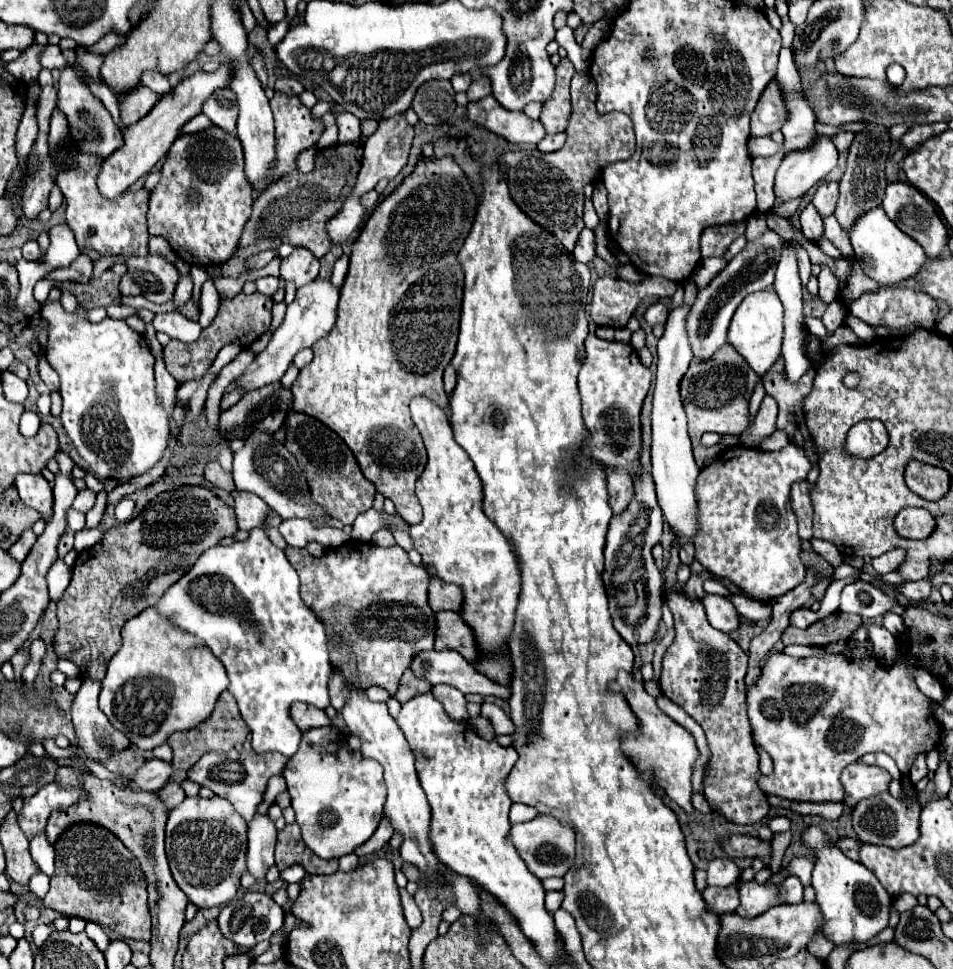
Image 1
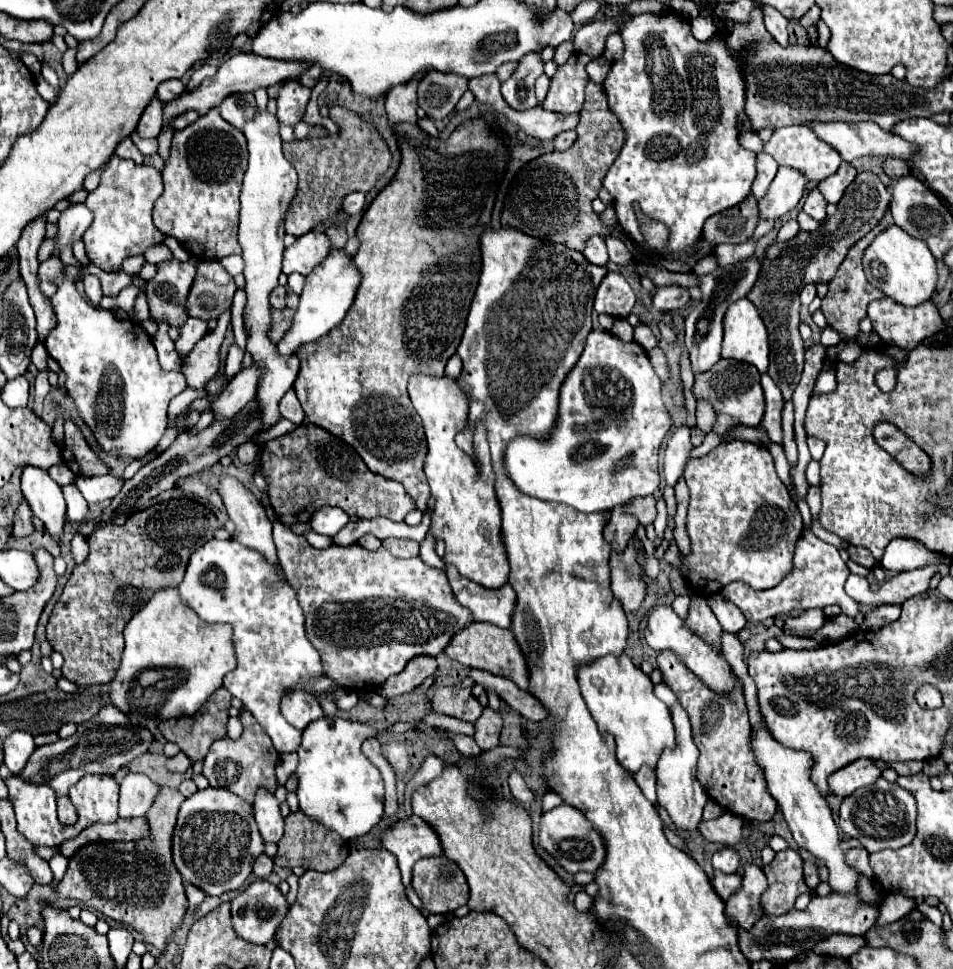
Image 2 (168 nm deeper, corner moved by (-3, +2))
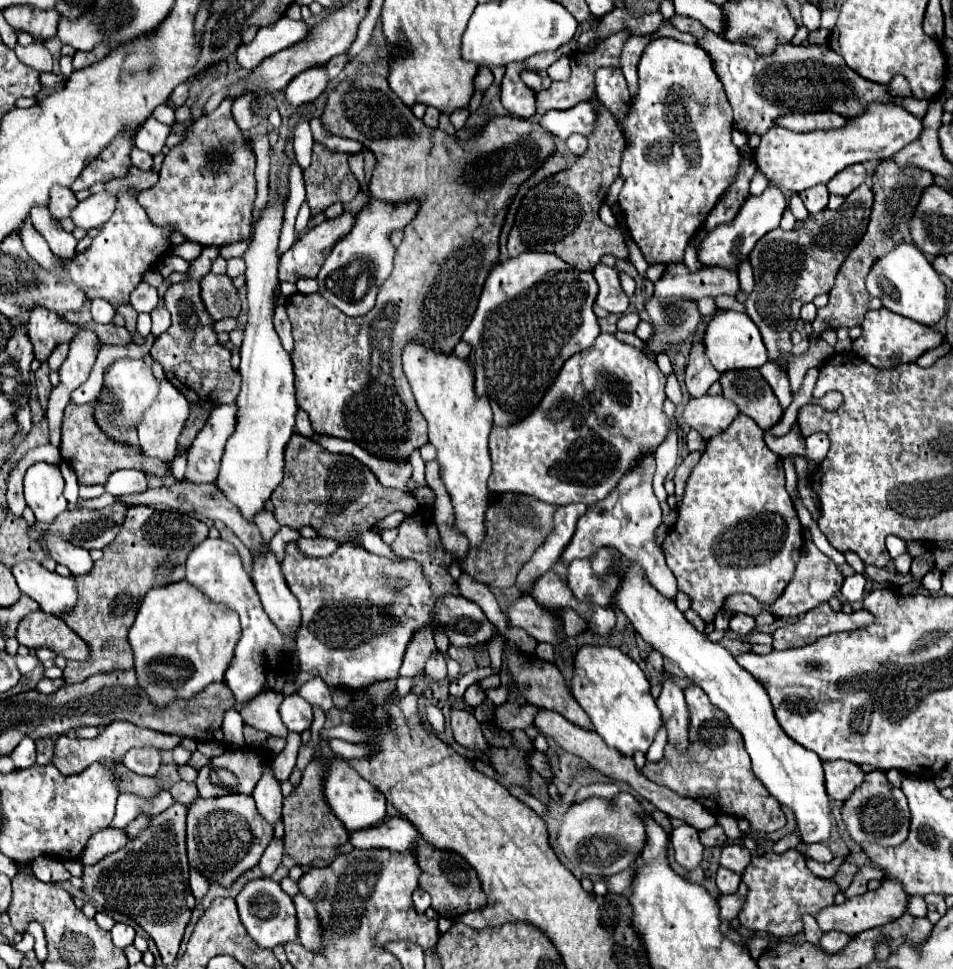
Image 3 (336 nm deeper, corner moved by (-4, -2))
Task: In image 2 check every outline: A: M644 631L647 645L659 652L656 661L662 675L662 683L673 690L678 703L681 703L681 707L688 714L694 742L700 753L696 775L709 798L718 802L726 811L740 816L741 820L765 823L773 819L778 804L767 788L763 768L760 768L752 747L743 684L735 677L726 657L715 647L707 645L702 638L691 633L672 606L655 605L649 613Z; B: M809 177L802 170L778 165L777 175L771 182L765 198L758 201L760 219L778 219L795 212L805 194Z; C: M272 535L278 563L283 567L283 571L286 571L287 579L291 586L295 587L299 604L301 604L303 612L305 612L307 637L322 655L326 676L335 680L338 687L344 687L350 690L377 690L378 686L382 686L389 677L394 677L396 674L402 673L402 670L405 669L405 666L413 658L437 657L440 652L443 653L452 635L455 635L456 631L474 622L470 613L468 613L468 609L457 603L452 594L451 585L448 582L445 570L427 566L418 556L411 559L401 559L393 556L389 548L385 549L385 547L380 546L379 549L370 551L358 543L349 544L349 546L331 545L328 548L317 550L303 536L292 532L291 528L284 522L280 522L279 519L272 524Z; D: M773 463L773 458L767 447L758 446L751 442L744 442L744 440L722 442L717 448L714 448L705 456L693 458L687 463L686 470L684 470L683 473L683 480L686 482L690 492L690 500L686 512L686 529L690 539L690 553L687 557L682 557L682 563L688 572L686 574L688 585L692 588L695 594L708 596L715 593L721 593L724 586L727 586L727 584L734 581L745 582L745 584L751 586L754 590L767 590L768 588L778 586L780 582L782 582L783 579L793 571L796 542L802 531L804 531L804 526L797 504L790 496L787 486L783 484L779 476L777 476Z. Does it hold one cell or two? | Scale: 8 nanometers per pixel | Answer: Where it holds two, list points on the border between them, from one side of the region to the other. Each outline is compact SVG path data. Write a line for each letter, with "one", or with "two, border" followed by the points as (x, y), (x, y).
A: two, border (659, 652), (662, 649), (674, 651), (705, 684), (722, 694), (731, 690), (735, 677)
B: one
C: one
D: one

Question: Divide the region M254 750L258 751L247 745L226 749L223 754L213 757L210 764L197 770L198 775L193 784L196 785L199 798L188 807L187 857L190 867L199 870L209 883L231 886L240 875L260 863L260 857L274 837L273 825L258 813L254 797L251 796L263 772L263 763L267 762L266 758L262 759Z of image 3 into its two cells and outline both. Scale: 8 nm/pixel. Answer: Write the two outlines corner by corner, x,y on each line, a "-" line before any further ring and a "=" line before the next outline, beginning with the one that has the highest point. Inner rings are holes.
247,745
226,749
223,754
213,757
210,764
197,770
193,784
199,798
211,799
225,793
252,795
263,772
263,763
267,762
254,750
258,751
=
225,793
220,797
196,798
187,813
187,857
189,865
202,873
209,883
231,886
240,875
260,863
260,857
274,837
273,825
258,813
254,797
240,793

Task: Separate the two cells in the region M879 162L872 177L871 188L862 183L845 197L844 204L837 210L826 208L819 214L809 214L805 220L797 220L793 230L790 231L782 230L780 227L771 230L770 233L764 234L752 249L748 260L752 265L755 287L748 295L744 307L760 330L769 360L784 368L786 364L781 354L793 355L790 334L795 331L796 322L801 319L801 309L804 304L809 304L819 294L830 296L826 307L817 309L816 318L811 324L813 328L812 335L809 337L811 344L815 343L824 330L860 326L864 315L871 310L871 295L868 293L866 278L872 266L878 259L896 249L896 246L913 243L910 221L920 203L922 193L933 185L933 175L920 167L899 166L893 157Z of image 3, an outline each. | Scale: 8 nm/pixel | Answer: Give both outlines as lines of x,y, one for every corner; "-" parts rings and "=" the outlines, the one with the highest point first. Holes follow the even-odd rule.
893,157
879,162
872,177
871,189
874,194
874,203
867,230
858,245
852,249
852,253
840,266
834,287
828,293
830,300
828,300
826,307
817,309
816,318
811,324
813,328
812,335
809,337
811,344
815,343
824,330
830,328
832,330
849,329
860,326
864,315
868,313
868,310
871,310
871,295
868,293
866,278
872,266
878,259
896,249
896,246
903,243
913,243
910,221
915,214
918,203
920,203
922,193
933,185
933,175
920,167
899,166
=
865,183
845,197
837,210
826,208
819,214
809,214
805,220
797,220
793,230
778,227
764,234
749,257
755,281
754,291
744,303
746,313
752,319
767,348
769,360
786,366
781,354
793,355
790,334
801,319
801,309
819,294
828,294
834,287
836,275
846,257
867,230
874,203
874,194

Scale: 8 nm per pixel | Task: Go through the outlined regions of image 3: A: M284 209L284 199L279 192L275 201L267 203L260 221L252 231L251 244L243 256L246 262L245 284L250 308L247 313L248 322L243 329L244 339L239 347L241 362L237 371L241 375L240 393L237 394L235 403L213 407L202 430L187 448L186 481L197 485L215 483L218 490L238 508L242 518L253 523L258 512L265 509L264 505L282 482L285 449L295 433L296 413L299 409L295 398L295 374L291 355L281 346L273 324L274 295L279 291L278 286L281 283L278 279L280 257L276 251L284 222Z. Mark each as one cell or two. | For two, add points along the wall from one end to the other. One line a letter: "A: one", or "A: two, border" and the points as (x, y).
A: two, border (235, 403), (235, 425), (224, 443), (215, 482)

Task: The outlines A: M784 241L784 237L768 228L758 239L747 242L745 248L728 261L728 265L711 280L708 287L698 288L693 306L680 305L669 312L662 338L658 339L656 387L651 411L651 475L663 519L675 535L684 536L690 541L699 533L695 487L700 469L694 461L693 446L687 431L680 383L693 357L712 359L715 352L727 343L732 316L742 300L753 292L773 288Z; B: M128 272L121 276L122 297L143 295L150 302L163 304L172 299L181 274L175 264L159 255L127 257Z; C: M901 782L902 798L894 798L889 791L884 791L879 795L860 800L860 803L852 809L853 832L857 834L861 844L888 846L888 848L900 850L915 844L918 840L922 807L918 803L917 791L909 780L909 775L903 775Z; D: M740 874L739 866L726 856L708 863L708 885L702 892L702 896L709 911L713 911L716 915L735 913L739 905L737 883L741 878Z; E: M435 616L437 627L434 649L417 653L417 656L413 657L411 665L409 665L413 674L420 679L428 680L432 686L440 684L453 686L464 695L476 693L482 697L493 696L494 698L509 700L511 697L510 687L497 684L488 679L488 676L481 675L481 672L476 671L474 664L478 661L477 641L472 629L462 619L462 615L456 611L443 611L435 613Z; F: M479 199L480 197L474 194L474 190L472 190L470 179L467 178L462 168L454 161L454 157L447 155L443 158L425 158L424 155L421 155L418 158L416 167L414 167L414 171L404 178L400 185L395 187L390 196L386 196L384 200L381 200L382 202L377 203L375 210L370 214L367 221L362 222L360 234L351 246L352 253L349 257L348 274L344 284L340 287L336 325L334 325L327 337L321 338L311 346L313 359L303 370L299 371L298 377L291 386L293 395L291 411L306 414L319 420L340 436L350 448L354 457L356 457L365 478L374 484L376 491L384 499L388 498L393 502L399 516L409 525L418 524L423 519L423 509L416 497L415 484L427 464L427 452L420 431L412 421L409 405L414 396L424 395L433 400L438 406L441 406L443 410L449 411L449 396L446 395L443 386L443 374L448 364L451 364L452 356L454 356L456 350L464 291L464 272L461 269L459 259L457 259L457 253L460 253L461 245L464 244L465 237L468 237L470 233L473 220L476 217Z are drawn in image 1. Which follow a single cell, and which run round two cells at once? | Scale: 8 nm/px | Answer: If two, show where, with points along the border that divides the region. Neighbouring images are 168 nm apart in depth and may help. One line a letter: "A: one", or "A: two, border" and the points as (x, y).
A: two, border (690, 307), (686, 316), (685, 327), (689, 348), (693, 356)
B: one
C: one
D: two, border (708, 885), (722, 886), (736, 885)
E: two, border (434, 649), (455, 650), (469, 663), (473, 664)
F: one

